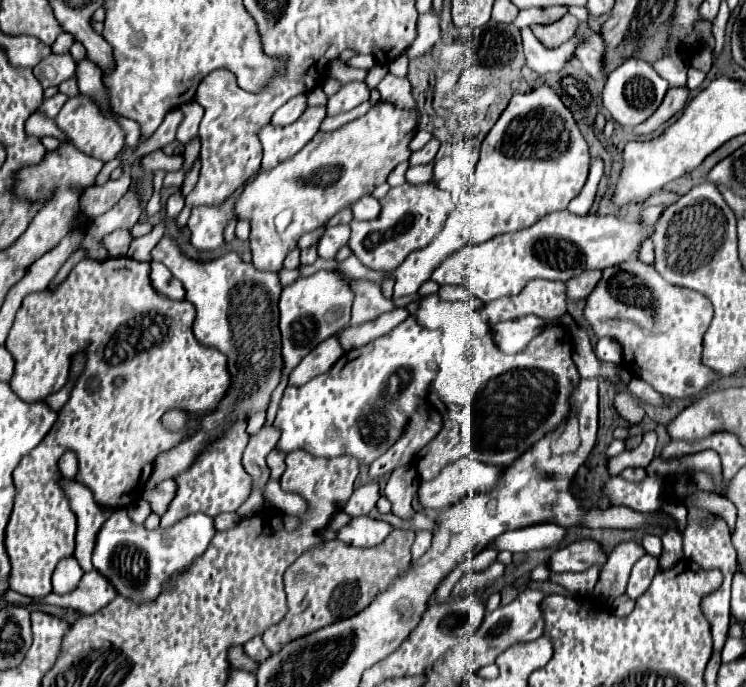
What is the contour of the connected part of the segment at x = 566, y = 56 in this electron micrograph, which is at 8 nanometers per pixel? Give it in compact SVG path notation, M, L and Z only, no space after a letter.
M530 27L522 29L522 41L524 41L524 53L526 53L526 65L536 71L538 75L546 73L558 73L574 55L576 47L582 43L582 35L574 35L570 41L562 43L556 49L546 49L532 33Z

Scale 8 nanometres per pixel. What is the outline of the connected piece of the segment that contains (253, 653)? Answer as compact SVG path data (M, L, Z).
M254 637L254 639L250 639L246 645L244 645L244 651L246 651L246 655L248 657L252 657L254 661L258 661L258 663L262 663L262 661L266 661L272 653L264 647L264 643L262 643L262 637Z

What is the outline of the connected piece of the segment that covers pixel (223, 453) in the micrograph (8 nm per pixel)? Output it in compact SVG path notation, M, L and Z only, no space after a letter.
M236 419L232 427L224 431L222 437L218 437L204 451L200 451L200 455L188 467L188 471L174 477L178 489L172 503L168 505L168 511L162 515L160 525L170 527L185 516L197 512L203 512L212 517L223 512L236 512L252 493L252 477L244 471L240 463L246 443L248 443L246 421Z

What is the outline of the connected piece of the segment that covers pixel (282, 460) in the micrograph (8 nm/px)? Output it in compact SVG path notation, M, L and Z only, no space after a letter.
M274 449L274 451L268 455L268 467L270 467L270 473L272 473L270 477L280 479L282 473L284 473L284 469L286 469L286 453Z

